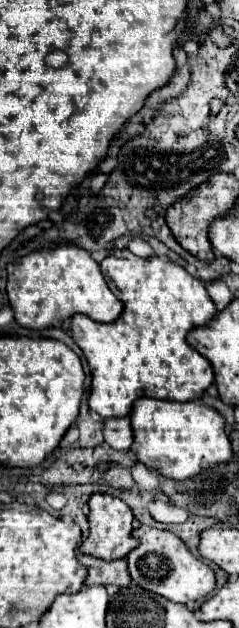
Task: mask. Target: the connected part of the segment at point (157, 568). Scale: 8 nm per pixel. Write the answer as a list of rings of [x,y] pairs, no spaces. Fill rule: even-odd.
[[[140,526],[132,532],[134,538],[140,540],[140,544],[126,556],[128,570],[132,580],[154,594],[160,594],[174,602],[188,602],[188,600],[200,600],[214,592],[216,588],[216,574],[214,570],[202,562],[200,558],[192,556],[188,546],[178,538],[174,532],[152,528],[152,526]]]

